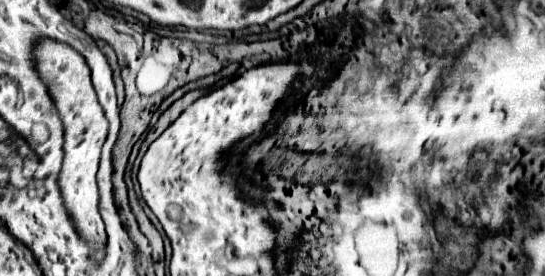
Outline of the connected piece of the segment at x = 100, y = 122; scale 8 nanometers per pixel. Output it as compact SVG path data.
M35 38L35 64L39 70L39 78L47 82L47 90L51 90L51 100L59 110L59 118L63 118L63 166L59 172L59 188L63 194L65 210L73 222L73 228L81 238L91 246L95 258L103 258L105 246L105 228L97 210L97 184L95 174L99 166L101 146L107 136L107 120L99 101L91 76L87 70L87 62L83 62L81 54L75 54L71 46L65 42L51 42L51 38Z

